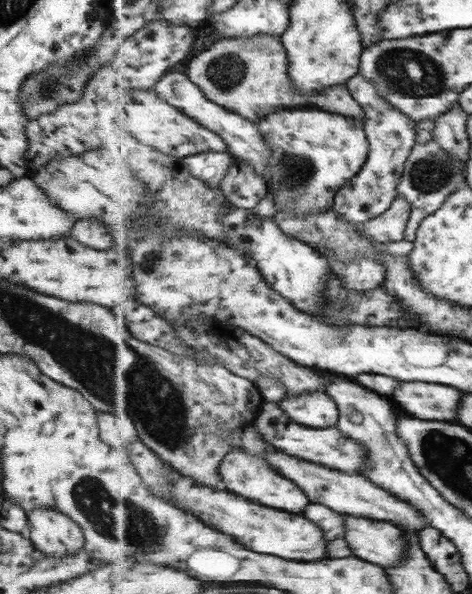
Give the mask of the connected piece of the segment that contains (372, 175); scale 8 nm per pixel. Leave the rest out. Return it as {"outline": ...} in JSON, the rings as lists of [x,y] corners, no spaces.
{"outline":[[[358,74],[348,80],[347,86],[365,109],[364,122],[371,150],[363,169],[338,191],[333,211],[346,222],[362,228],[369,220],[391,210],[392,203],[399,198],[399,181],[416,145],[416,121],[384,99],[371,79]]]}

